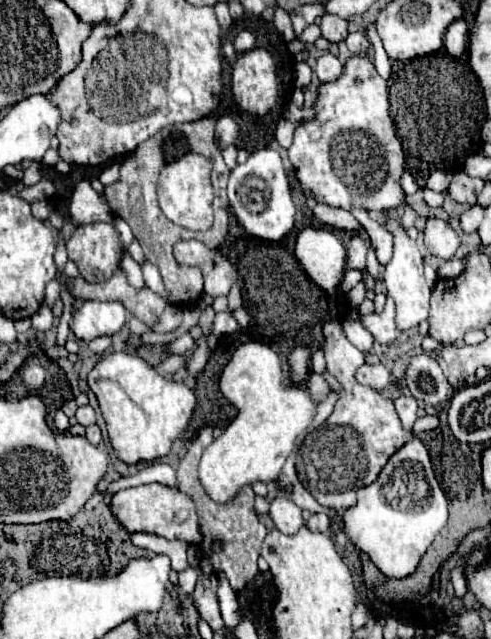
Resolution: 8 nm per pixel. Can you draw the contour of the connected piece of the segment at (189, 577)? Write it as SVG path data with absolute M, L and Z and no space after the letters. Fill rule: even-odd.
M190 567L187 570L180 571L178 575L178 581L180 581L180 591L184 595L190 595L194 591L194 585L196 585L196 579L198 579L198 569Z

